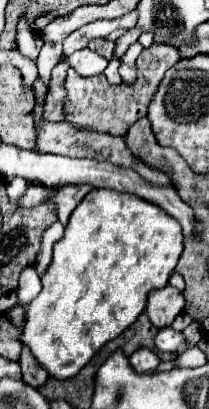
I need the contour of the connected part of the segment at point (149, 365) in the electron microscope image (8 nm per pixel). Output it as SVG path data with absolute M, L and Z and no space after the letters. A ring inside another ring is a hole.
M139 347L133 355L131 355L131 367L137 369L137 373L143 373L143 371L153 371L159 367L161 359L155 351L147 349L147 347Z

